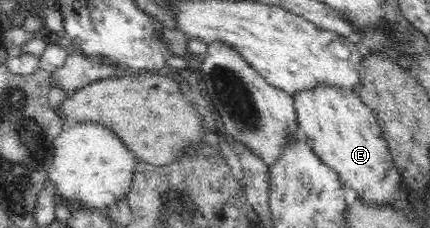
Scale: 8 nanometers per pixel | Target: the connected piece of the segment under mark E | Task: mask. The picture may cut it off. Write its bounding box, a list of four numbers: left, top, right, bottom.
[293,86,402,207]

